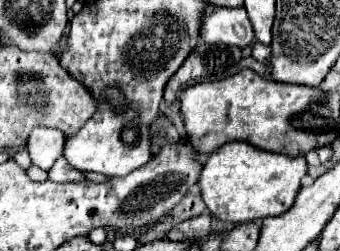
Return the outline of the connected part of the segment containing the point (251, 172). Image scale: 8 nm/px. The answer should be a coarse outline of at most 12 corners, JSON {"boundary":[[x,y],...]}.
{"boundary":[[227,142],[199,176],[217,220],[287,212],[305,156]]}

